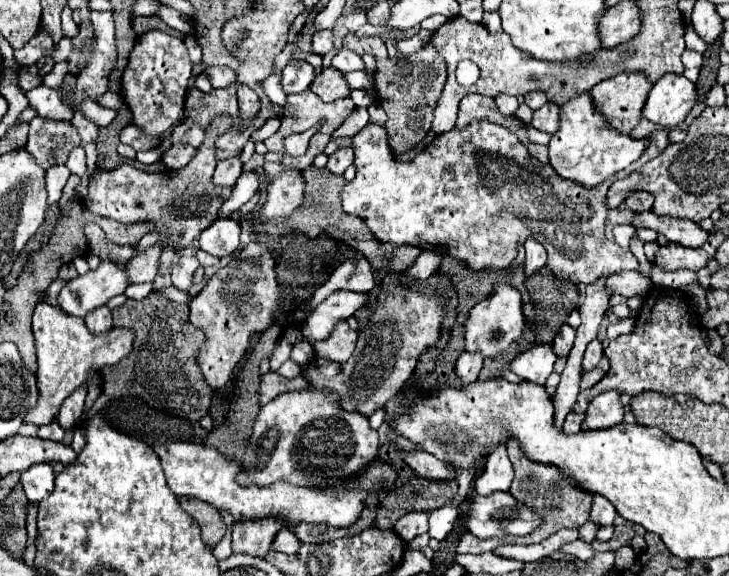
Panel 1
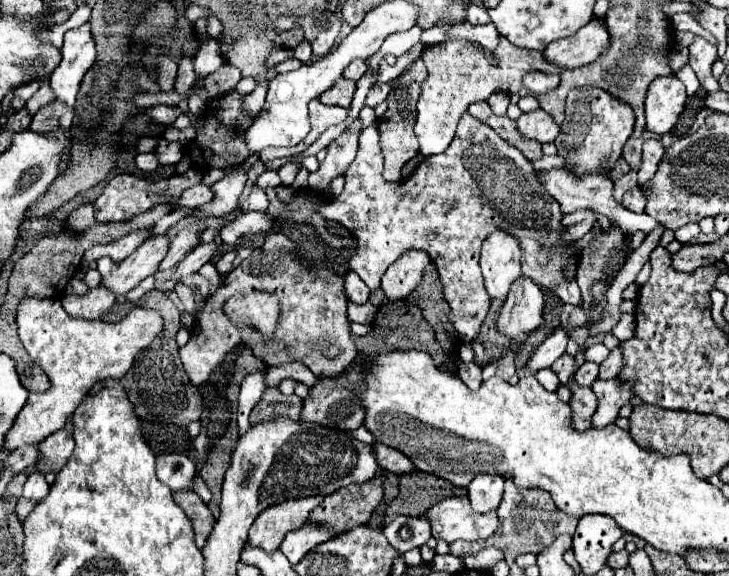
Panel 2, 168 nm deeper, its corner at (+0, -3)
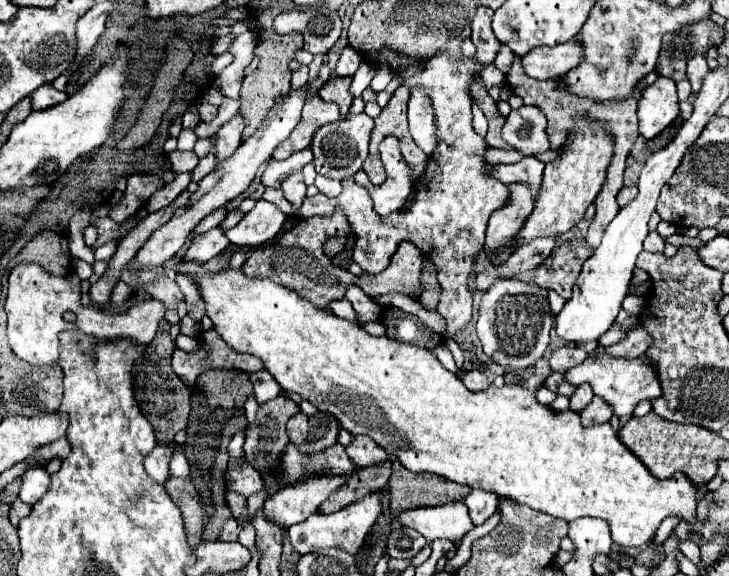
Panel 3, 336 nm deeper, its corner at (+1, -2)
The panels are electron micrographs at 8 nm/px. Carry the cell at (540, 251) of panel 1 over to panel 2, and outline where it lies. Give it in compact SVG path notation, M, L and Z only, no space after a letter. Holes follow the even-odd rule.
M519 277L511 285L505 303L497 311L497 333L505 335L505 339L513 345L525 343L527 337L543 325L543 311L543 291L529 277Z

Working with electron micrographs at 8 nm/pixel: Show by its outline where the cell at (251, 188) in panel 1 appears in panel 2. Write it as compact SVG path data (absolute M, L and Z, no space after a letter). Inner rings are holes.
M275 169L265 171L265 173L257 179L257 187L261 187L261 189L267 189L267 187L277 187L279 183L281 183L281 177L277 175L277 171L275 171Z

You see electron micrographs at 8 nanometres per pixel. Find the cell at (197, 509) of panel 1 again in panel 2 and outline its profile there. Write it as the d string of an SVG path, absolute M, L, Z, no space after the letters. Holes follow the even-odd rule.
M175 491L173 497L175 497L175 503L185 511L185 515L189 517L189 521L193 525L195 545L199 549L203 549L203 545L205 545L205 541L207 541L207 537L215 525L215 519L213 519L209 507L193 491Z

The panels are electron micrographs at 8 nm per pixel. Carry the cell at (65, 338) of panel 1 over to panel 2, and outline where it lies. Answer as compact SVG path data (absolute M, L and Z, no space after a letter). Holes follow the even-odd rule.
M25 297L17 305L17 333L29 357L49 375L51 389L47 393L29 395L25 407L19 411L13 427L5 435L3 449L15 451L23 445L39 443L55 431L61 431L67 417L79 407L91 387L109 377L121 379L131 369L135 355L149 347L161 329L163 319L151 309L135 307L121 321L105 323L71 317L59 299Z

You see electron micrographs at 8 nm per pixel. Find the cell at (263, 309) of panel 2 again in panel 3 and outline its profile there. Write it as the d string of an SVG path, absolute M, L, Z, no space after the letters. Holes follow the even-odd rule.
M168 260L164 264L164 268L172 268L172 270L182 270L182 272L188 272L196 278L198 286L200 286L200 294L206 302L206 314L212 318L214 322L214 328L218 330L218 334L224 338L224 342L228 342L230 348L234 348L236 352L248 352L248 354L254 354L258 356L262 362L264 362L264 368L270 370L270 374L276 378L276 382L284 388L284 390L294 390L298 392L302 398L310 400L318 410L322 412L330 412L338 418L340 426L346 428L348 432L352 432L354 436L356 434L364 434L364 436L370 436L378 446L382 446L390 456L398 458L402 462L402 466L410 472L430 472L430 474L436 474L436 476L444 476L452 482L458 482L458 484L466 484L470 488L484 488L484 490L494 490L498 496L502 498L512 498L520 504L526 504L534 510L540 510L540 512L546 512L554 518L562 518L566 522L572 522L576 518L582 518L582 516L594 516L594 518L604 518L608 520L610 524L610 532L612 532L612 540L614 544L626 548L626 546L632 546L632 548L638 548L638 546L646 546L650 542L654 542L654 536L662 524L664 518L668 516L678 516L682 522L686 524L698 524L698 504L700 504L700 498L698 498L698 488L686 478L686 474L680 474L676 472L672 478L668 480L660 480L656 476L650 474L650 470L640 462L640 458L632 456L632 452L622 444L622 440L618 438L618 432L608 424L596 424L596 426L590 426L590 428L582 428L580 424L580 416L578 412L572 412L572 410L566 410L566 412L554 412L550 406L546 404L540 404L536 400L536 392L526 388L524 384L506 384L502 388L496 388L494 384L490 384L486 390L482 392L470 392L462 380L448 372L440 362L438 358L434 356L434 352L422 348L422 346L414 346L414 344L402 344L402 342L396 342L396 340L390 340L388 336L370 336L366 334L358 324L354 322L348 322L348 320L342 320L338 316L334 316L332 312L322 312L318 308L314 308L310 302L302 300L294 290L288 290L280 284L274 284L266 278L246 278L240 270L222 270L222 272L216 272L216 274L210 274L210 272L204 272L200 264L196 262L174 262L174 260Z

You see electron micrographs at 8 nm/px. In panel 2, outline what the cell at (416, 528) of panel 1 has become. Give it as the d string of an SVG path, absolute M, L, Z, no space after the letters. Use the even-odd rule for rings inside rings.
M399 515L383 527L383 535L399 553L407 553L427 543L427 539L431 537L431 525L425 517Z

